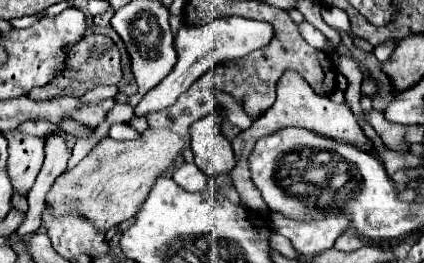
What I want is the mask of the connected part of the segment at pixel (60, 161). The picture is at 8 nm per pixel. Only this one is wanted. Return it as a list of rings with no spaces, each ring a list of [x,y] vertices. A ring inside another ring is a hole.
[[[51,135],[45,139],[45,161],[28,193],[28,211],[25,221],[17,230],[20,237],[35,232],[41,226],[41,215],[44,210],[45,195],[51,189],[55,179],[67,169],[71,151],[67,147],[65,135]]]

